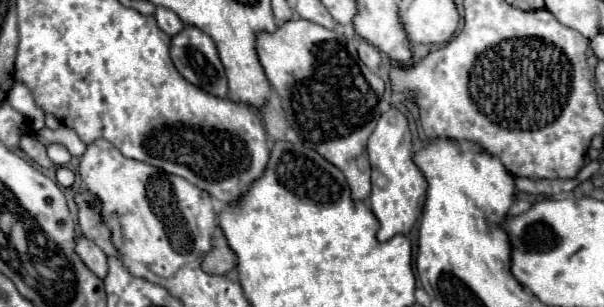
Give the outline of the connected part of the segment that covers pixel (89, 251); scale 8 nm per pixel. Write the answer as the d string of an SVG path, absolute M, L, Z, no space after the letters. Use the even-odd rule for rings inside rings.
M79 236L77 238L77 254L81 256L81 260L85 262L85 266L93 274L97 274L99 278L107 276L107 256L105 256L105 252L97 244L93 244L85 236Z

